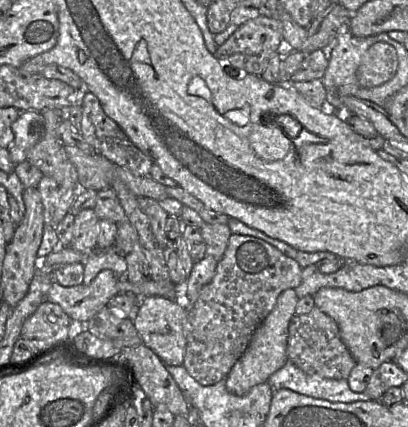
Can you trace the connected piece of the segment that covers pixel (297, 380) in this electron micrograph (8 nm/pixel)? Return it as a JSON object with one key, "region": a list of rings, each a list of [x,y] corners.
{"region":[[[288,360],[285,365],[274,372],[267,383],[274,389],[289,389],[296,393],[331,402],[351,403],[369,401],[366,392],[353,392],[347,379],[327,379],[310,375]]]}

